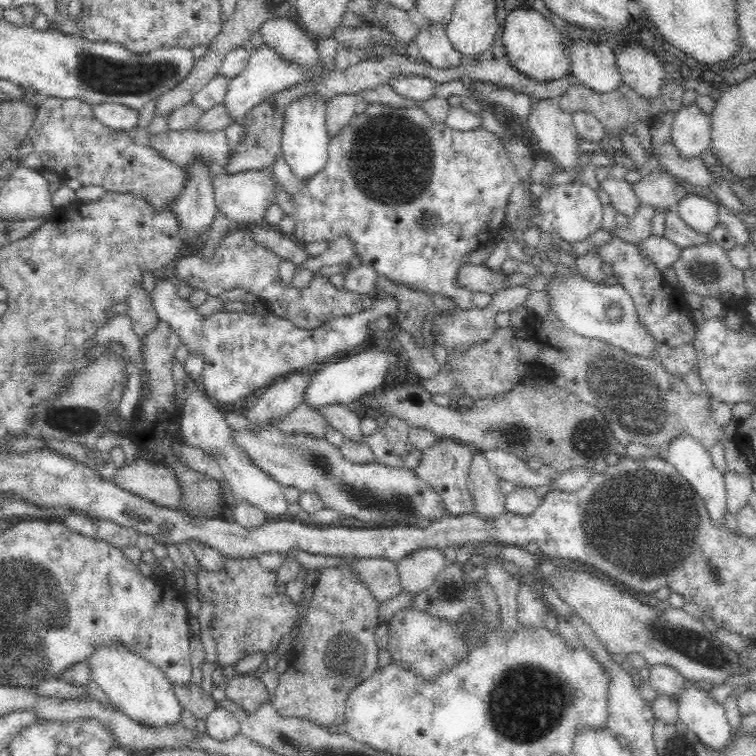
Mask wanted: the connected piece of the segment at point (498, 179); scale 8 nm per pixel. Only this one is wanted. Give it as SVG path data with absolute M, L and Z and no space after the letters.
M380 103L369 104L368 108L353 119L330 141L329 157L324 170L321 170L311 181L300 184L298 194L292 196L284 191L284 188L277 192L277 203L295 220L295 235L300 243L326 242L329 245L346 238L352 242L354 257L360 261L360 265L374 268L377 274L387 276L394 282L414 286L420 290L427 290L431 294L440 294L444 298L450 298L460 310L470 310L474 307L472 291L463 289L456 285L454 274L456 268L462 266L462 256L470 250L476 250L486 244L488 240L497 238L502 230L502 223L505 217L505 208L512 188L519 183L520 178L513 165L508 151L503 145L504 141L498 139L494 133L484 127L472 128L472 130L456 130L450 128L446 123L432 120L426 111L419 106L412 108L392 107Z

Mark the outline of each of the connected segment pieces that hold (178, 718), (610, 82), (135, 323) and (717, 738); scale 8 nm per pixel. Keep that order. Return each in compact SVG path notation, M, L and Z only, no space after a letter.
M100 647L89 660L93 681L108 695L112 705L136 723L154 731L182 725L183 707L174 684L154 663L134 654L126 647Z
M604 41L571 44L567 53L569 68L577 82L594 94L620 92L624 85L616 62L616 53Z
M136 289L132 291L126 303L129 306L128 315L132 332L140 342L143 342L148 335L152 334L159 321L152 300L144 289Z
M684 688L678 706L679 721L696 735L700 745L710 749L710 754L728 746L734 729L728 724L723 706L712 702L703 688Z

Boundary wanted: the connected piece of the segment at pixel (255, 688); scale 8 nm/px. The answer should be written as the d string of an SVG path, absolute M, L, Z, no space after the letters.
M234 674L222 686L227 697L248 712L255 712L270 702L271 696L258 675Z

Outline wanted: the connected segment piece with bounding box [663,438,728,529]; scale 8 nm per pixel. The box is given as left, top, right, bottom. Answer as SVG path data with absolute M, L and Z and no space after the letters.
M680 438L663 451L664 460L667 461L684 478L692 489L693 496L703 501L712 525L724 527L726 522L726 513L728 512L728 494L726 489L726 480L713 464L711 454L709 454L698 442L692 438Z

